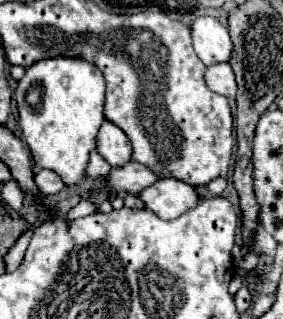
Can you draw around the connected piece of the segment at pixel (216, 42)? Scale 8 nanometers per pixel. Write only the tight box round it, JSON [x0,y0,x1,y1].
[191,16,233,66]

